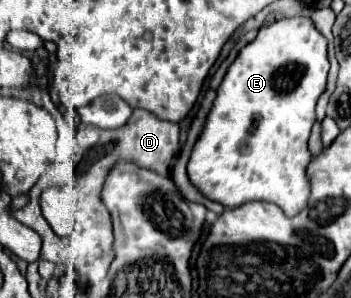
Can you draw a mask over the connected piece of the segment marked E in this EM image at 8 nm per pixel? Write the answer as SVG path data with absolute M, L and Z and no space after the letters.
M282 18L260 28L258 36L238 52L216 90L216 100L186 166L190 182L204 196L224 204L226 208L236 208L250 200L268 200L278 204L288 216L296 216L304 210L310 196L306 166L312 158L306 142L314 124L316 100L326 90L326 76L326 38L316 30L310 18Z

